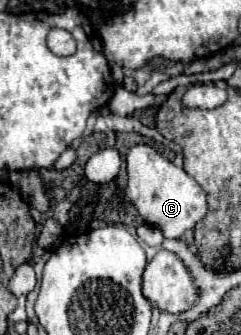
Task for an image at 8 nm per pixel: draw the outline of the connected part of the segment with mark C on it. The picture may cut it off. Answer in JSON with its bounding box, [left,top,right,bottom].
[125,145,207,237]

